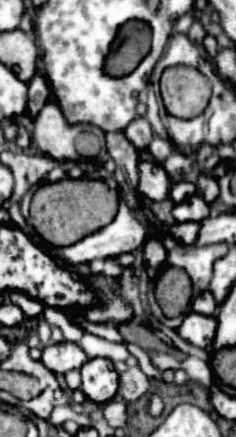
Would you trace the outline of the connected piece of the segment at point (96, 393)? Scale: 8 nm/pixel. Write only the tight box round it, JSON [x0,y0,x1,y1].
[81,358,119,404]

